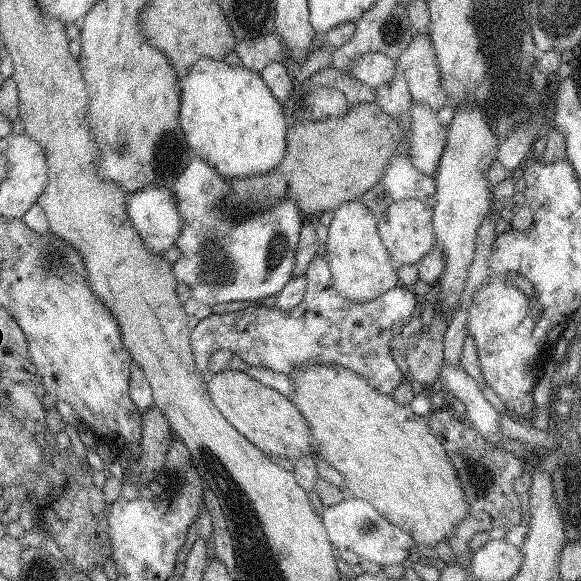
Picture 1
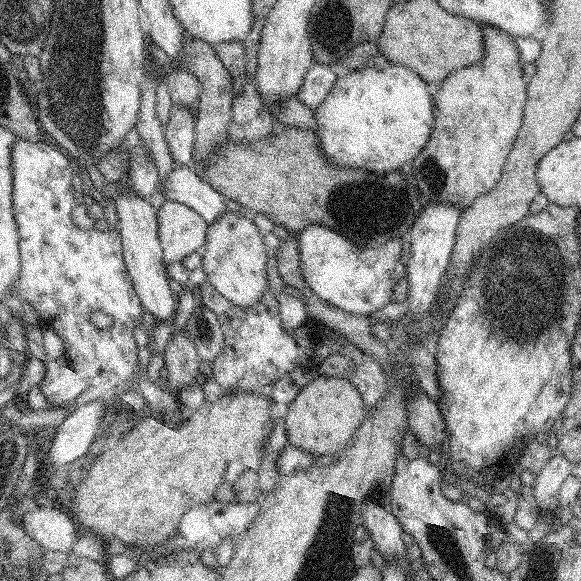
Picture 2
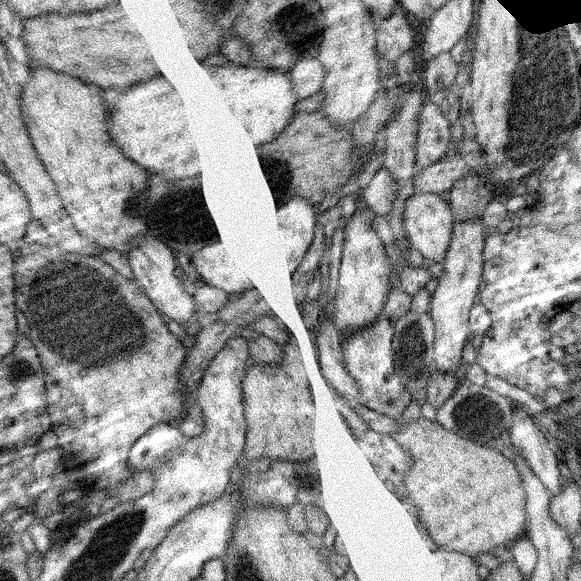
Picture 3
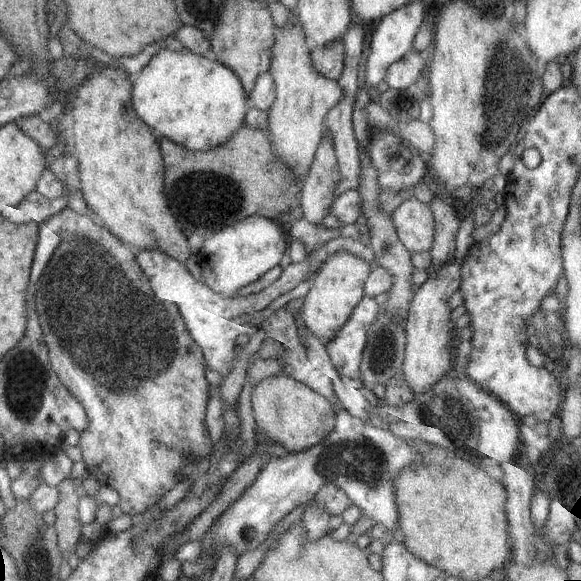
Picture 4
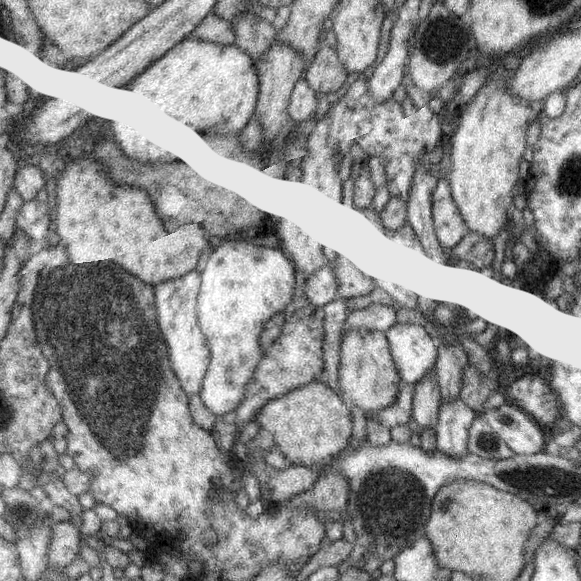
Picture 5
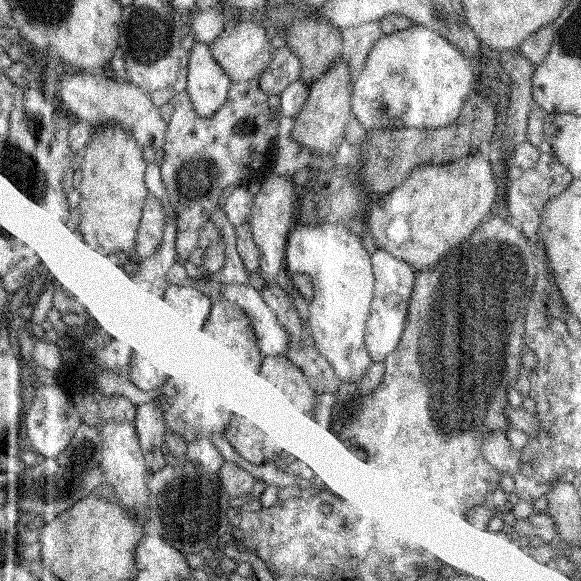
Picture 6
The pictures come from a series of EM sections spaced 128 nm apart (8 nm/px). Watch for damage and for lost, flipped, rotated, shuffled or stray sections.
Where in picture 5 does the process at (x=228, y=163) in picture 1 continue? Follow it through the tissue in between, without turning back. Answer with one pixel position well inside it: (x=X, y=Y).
(x=188, y=90)

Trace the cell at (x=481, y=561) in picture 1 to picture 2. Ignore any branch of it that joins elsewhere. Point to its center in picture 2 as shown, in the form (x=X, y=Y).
(x=51, y=528)

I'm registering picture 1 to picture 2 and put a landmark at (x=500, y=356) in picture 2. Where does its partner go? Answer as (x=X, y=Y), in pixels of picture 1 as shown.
(x=89, y=343)

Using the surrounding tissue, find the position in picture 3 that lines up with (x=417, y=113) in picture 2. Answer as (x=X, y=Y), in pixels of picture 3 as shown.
(x=144, y=127)

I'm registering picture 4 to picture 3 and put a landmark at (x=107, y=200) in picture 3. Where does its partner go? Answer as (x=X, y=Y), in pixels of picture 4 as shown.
(x=125, y=168)

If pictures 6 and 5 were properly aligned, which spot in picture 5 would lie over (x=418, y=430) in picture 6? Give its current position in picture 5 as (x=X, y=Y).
(x=163, y=457)

